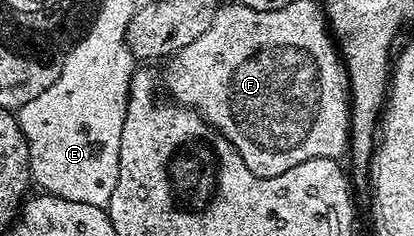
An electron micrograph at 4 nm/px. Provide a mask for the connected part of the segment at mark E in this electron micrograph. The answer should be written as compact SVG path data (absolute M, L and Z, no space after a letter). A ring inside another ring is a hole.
M96 31L85 39L80 47L73 52L72 58L68 60L65 67L63 78L60 83L56 83L46 95L34 97L34 101L26 101L26 105L18 108L18 118L20 120L20 128L22 129L26 141L28 142L28 152L30 153L30 163L32 165L32 176L35 184L42 188L49 195L57 195L66 201L82 201L82 205L98 205L107 208L110 201L110 193L114 193L114 185L118 185L118 169L120 168L120 150L122 149L122 125L126 121L126 111L128 109L128 94L130 93L130 81L132 80L132 72L134 70L134 60L126 35L118 35L118 33L104 33L104 35L96 35Z

